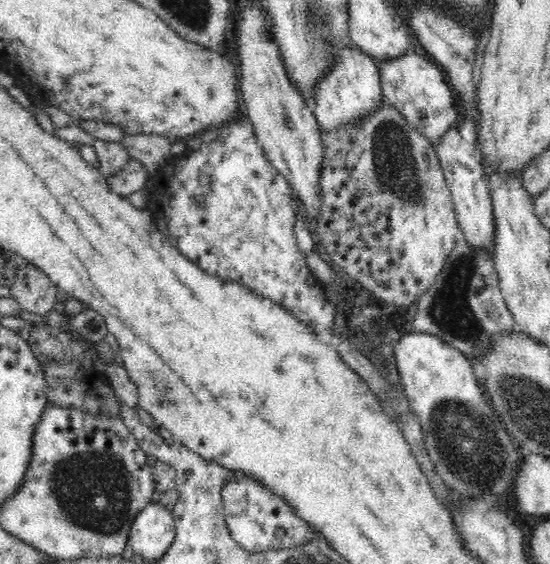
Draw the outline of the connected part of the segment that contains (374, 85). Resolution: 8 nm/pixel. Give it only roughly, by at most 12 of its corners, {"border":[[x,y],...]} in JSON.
{"border":[[342,47],[316,83],[311,107],[322,131],[378,110],[374,58]]}

